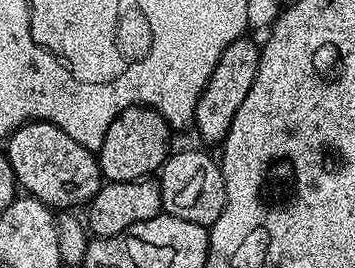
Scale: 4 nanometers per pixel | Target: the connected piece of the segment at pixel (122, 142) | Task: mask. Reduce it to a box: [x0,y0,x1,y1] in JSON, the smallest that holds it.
[98,107,173,183]

